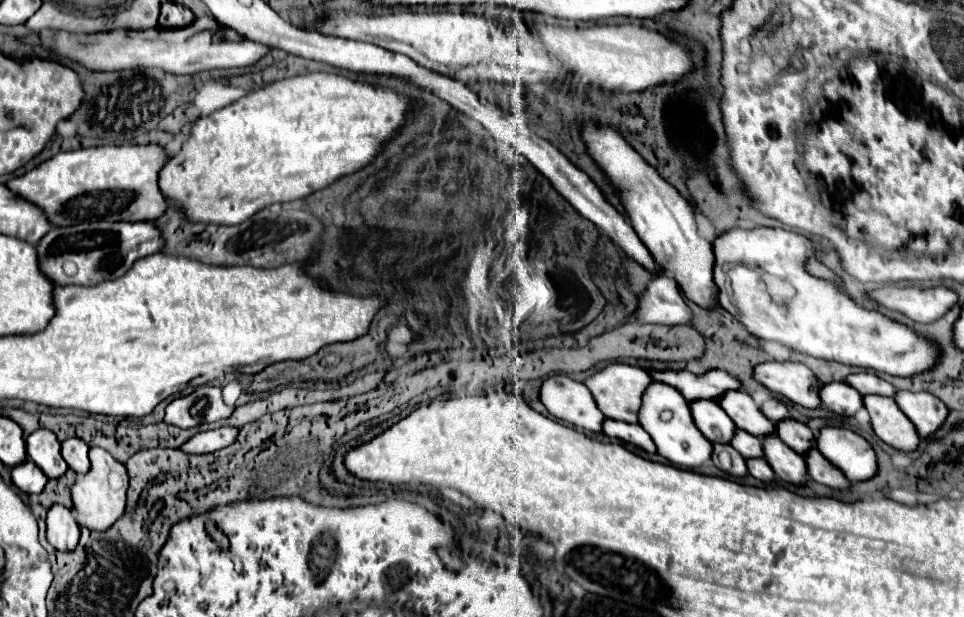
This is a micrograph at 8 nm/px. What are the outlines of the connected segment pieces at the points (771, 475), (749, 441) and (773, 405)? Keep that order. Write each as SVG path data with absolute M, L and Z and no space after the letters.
M747 460L747 468L749 468L749 474L761 482L773 482L775 480L775 472L767 464L767 460Z
M737 430L737 434L731 440L731 446L735 446L743 454L743 458L763 458L765 456L761 448L763 446L761 440L743 430Z
M771 398L771 400L767 400L763 406L761 406L761 412L771 420L771 422L779 422L779 420L785 420L785 418L789 418L789 414L787 414L787 408L779 402L779 400L775 400L775 398Z

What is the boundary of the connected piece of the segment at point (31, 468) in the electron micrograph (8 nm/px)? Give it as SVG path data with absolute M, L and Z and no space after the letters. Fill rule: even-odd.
M31 460L15 466L11 472L11 478L13 478L13 484L25 494L41 494L49 480Z

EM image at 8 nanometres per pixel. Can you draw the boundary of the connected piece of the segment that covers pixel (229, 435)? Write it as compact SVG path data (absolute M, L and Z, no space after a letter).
M217 428L217 430L209 430L209 432L199 432L195 434L191 440L187 440L179 450L187 452L187 454L209 454L209 452L217 452L221 448L227 448L235 442L237 438L237 428Z

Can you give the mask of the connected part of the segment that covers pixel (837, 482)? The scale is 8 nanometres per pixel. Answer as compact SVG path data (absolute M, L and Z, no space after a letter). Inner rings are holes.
M817 448L809 450L809 454L805 456L805 462L807 462L811 480L815 480L823 486L829 486L833 490L845 490L851 486L851 482L845 478L845 474L837 466L833 466L827 458L823 458L823 454Z

